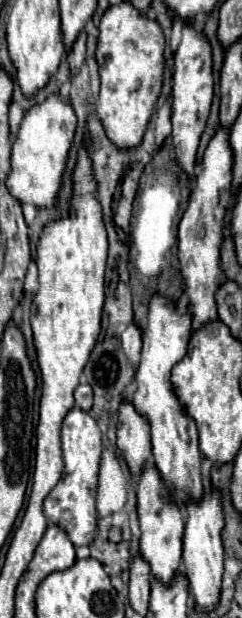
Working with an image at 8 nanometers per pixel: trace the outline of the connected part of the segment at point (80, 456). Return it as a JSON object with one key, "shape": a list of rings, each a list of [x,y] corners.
{"shape":[[[72,408],[62,422],[62,456],[64,456],[64,474],[62,480],[44,500],[44,516],[52,524],[60,526],[68,534],[74,546],[84,546],[94,540],[98,522],[96,486],[102,458],[102,432],[96,420],[80,408]]]}

